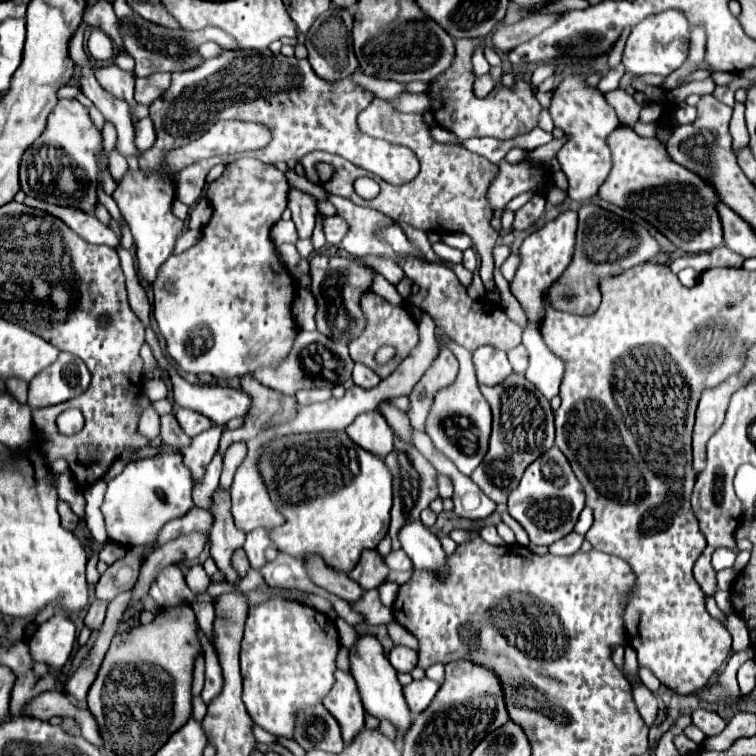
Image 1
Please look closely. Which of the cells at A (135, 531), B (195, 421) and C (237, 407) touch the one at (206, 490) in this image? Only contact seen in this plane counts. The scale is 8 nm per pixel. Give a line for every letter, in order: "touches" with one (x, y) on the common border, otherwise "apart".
A: touches (192, 496)
B: apart
C: apart

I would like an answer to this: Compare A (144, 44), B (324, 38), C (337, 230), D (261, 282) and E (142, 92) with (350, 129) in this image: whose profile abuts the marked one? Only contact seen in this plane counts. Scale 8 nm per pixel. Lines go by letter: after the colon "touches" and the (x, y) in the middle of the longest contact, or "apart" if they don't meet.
A: touches (189, 69)
B: touches (322, 78)
C: apart
D: touches (258, 159)
E: touches (163, 91)

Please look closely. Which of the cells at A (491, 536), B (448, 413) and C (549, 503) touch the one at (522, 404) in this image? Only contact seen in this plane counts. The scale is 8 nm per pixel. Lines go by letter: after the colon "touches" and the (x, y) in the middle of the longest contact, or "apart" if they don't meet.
A: apart
B: touches (491, 427)
C: touches (524, 472)

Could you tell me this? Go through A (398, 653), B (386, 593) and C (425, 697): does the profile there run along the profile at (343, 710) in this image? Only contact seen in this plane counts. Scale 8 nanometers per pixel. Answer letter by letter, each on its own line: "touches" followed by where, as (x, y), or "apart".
A: apart
B: apart
C: apart

